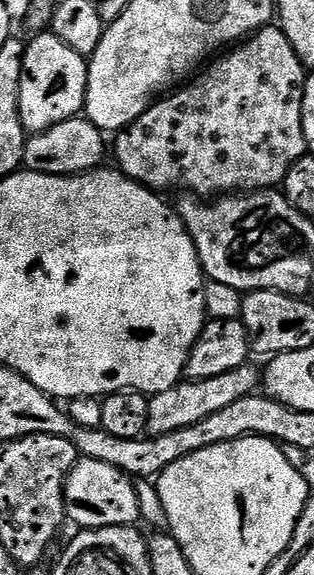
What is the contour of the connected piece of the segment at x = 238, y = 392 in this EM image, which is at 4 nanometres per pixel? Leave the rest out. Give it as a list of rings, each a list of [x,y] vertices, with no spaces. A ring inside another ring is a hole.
[[[253,365],[237,367],[232,373],[220,373],[220,377],[208,377],[193,381],[179,382],[177,387],[150,399],[148,409],[147,432],[151,436],[172,433],[176,429],[184,429],[188,425],[196,425],[196,421],[204,421],[212,413],[220,413],[232,401],[240,401],[240,397],[255,394],[260,387],[260,371]]]

